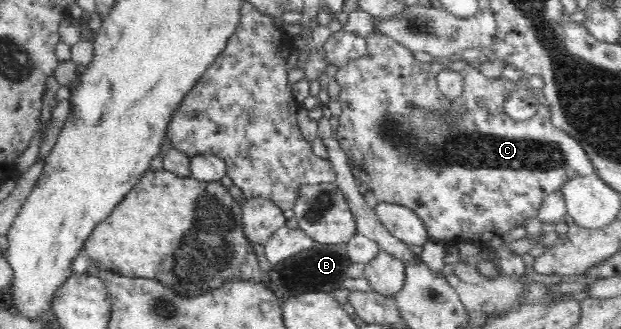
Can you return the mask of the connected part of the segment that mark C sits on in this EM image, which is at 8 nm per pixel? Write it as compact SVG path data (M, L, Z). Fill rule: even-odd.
M378 28L373 29L372 33L366 36L366 51L363 57L350 60L346 66L339 68L336 74L336 80L340 85L338 100L342 106L341 116L338 118L339 126L336 128L336 136L338 137L339 144L349 157L349 164L351 165L355 179L359 184L365 184L368 190L373 192L378 203L399 204L413 210L423 220L429 236L437 242L445 242L447 245L457 245L459 242L471 242L485 247L492 238L495 238L495 235L501 236L507 231L521 226L525 218L539 216L539 206L549 196L561 190L565 182L572 180L575 176L590 176L597 173L595 163L591 161L591 157L587 155L587 151L583 149L579 141L552 124L550 104L546 98L543 98L543 92L538 91L541 103L539 108L537 108L537 116L531 118L531 120L527 120L525 123L515 122L505 114L503 103L512 90L521 87L529 88L526 82L522 80L513 82L503 76L487 78L478 69L460 60L449 63L418 61L408 48L391 40ZM442 70L458 72L463 77L464 90L454 100L449 100L447 96L441 93L437 86L437 74ZM445 114L454 114L454 116L458 117L452 123L447 124L447 119L443 117Z

